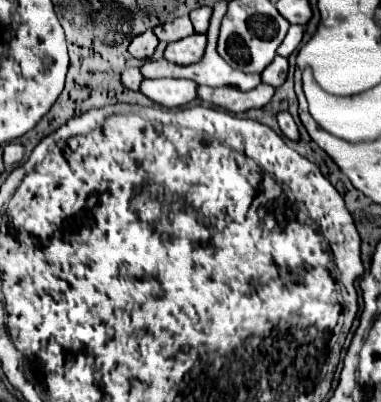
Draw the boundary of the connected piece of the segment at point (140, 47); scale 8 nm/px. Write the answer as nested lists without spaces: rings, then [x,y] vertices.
[[[147,30],[147,32],[143,32],[143,34],[139,34],[139,36],[135,36],[133,40],[131,40],[131,44],[129,44],[129,54],[131,56],[135,56],[135,58],[151,58],[153,56],[153,52],[155,52],[155,46],[157,46],[157,36],[153,34],[153,30]]]

